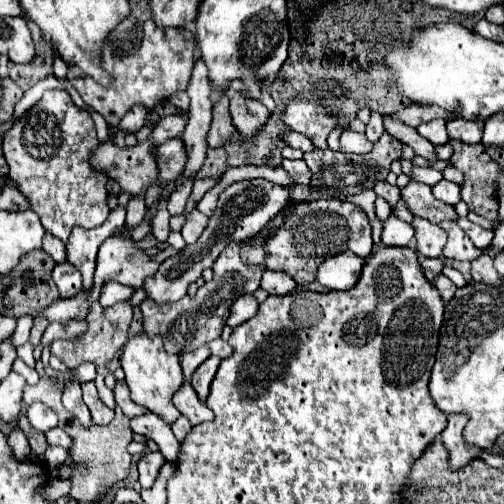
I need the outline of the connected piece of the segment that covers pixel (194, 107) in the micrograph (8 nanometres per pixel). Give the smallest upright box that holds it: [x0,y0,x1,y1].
[182,59,212,175]

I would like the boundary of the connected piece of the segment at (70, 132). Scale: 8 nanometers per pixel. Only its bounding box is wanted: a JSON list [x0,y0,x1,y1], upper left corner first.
[4,91,106,241]

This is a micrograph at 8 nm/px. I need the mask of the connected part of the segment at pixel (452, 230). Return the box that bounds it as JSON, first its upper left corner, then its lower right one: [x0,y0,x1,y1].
[440,221,496,261]

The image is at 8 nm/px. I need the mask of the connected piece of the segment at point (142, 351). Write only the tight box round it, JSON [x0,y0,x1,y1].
[120,333,184,425]

